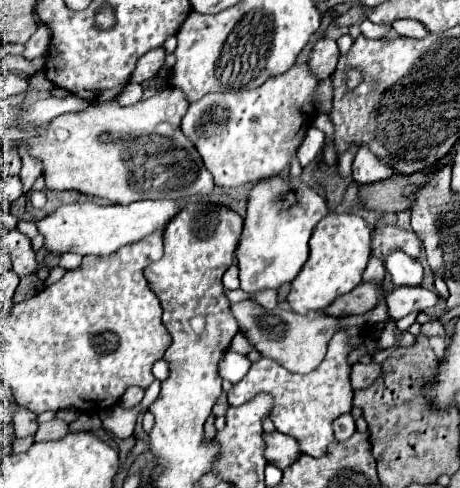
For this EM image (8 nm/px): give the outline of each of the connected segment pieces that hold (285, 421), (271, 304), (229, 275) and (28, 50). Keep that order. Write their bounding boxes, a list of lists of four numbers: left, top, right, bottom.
[[229,332,353,458],[251,290,277,310],[223,264,239,290],[23,24,49,60]]

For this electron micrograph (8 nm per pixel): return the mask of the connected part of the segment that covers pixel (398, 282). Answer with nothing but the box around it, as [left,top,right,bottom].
[385,250,423,286]

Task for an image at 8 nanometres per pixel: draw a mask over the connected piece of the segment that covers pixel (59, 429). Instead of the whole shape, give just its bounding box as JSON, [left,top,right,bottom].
[35,420,69,442]

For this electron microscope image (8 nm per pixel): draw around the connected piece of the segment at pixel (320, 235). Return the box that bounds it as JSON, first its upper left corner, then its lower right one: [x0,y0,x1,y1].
[287,212,371,314]

